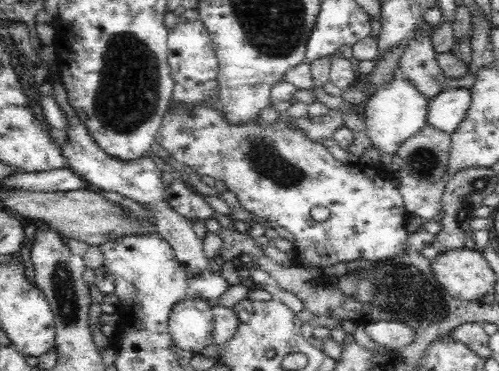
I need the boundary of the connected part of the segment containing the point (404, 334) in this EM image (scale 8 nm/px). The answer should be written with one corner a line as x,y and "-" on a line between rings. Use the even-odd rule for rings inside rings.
381,320
368,323
365,326
367,335
379,345
386,345
392,349
407,349
416,331
406,323
399,321

